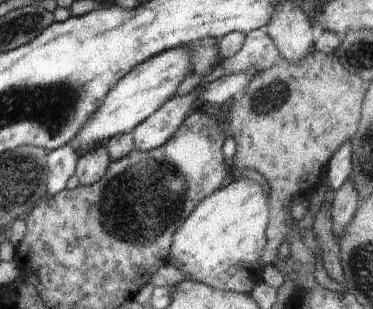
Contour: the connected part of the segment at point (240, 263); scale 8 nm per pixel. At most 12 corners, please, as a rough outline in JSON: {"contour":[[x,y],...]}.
{"contour":[[253,179],[210,194],[174,236],[191,280],[250,293],[274,205]]}

